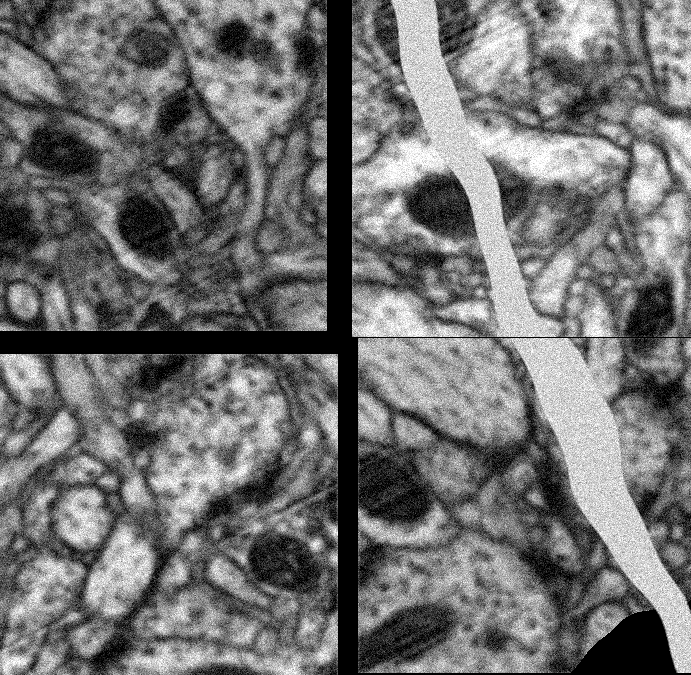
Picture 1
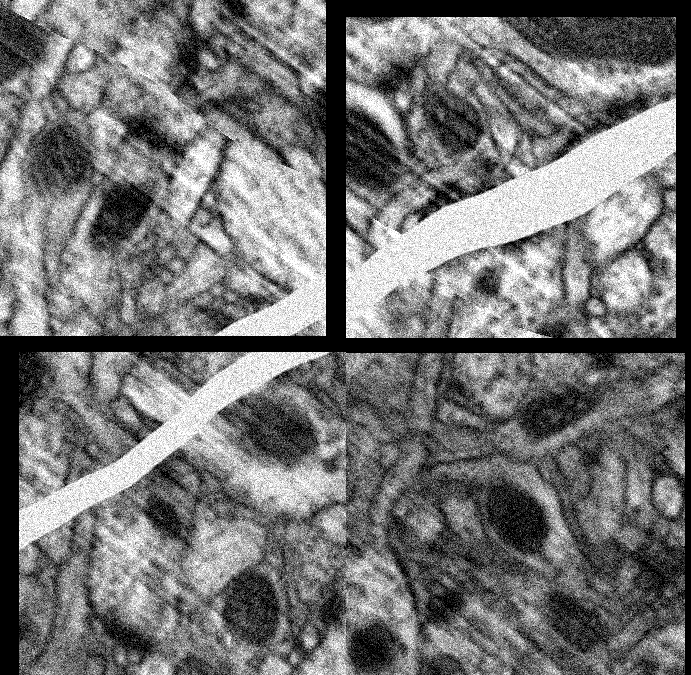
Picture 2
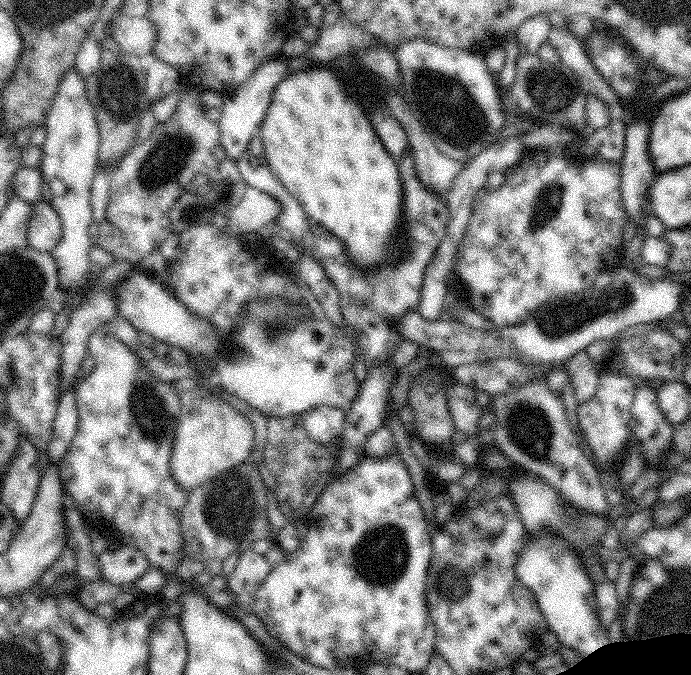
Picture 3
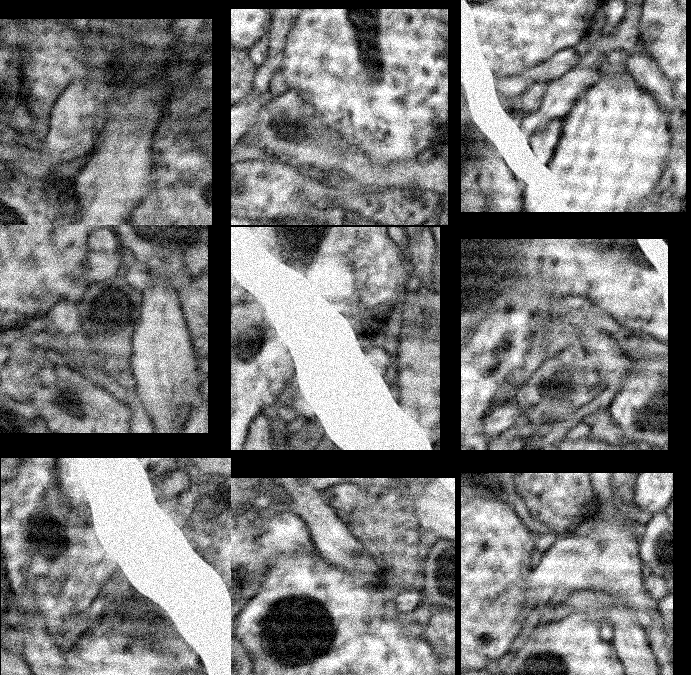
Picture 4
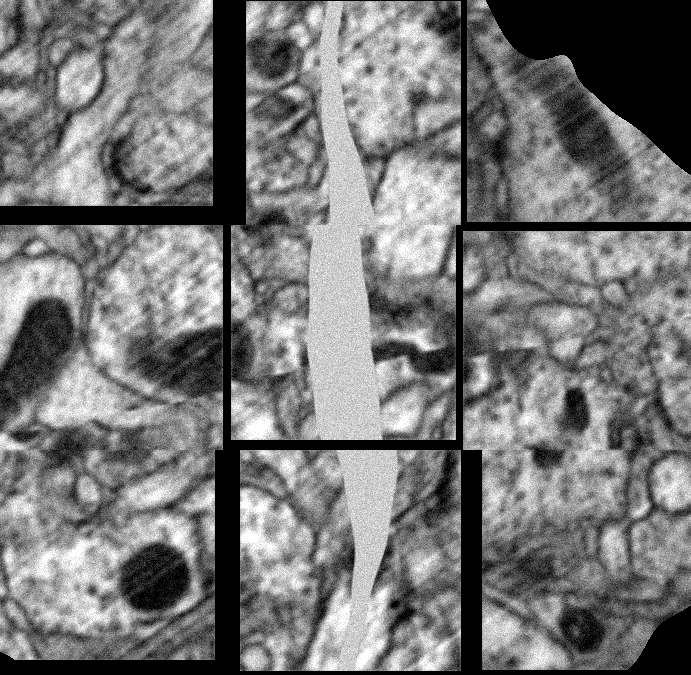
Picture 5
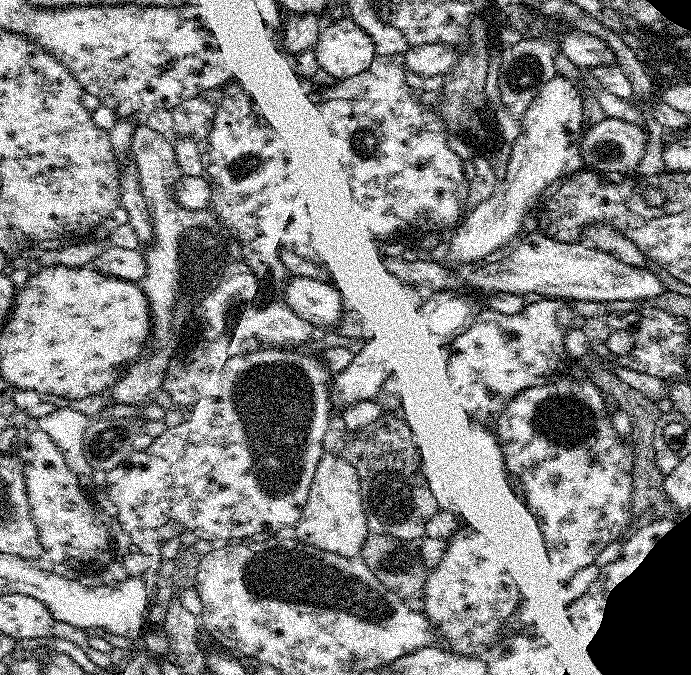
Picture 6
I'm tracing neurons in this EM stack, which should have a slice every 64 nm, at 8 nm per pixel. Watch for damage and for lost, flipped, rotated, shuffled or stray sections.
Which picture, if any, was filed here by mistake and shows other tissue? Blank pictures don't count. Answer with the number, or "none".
none

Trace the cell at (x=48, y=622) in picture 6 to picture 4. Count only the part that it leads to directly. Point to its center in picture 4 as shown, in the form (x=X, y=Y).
(x=651, y=485)

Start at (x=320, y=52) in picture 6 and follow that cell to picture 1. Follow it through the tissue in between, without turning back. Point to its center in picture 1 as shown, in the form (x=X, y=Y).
(x=80, y=518)

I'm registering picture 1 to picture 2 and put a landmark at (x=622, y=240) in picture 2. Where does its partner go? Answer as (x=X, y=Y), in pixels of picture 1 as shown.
(x=107, y=559)

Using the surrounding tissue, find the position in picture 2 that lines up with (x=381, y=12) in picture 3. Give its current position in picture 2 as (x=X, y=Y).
(x=286, y=40)

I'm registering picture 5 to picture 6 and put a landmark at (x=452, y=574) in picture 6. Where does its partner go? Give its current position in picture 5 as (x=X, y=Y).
(x=36, y=488)

